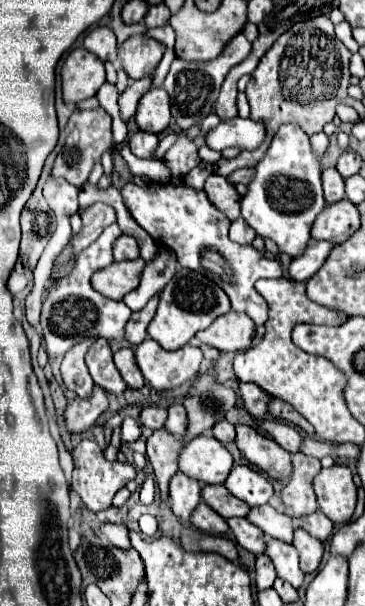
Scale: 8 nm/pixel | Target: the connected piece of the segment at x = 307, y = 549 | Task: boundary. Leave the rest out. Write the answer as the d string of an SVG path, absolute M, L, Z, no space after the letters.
M294 529L294 541L292 545L296 547L298 555L300 555L300 569L304 573L314 573L322 561L322 553L324 553L324 545L322 541L314 539L312 535L308 535L304 529Z

